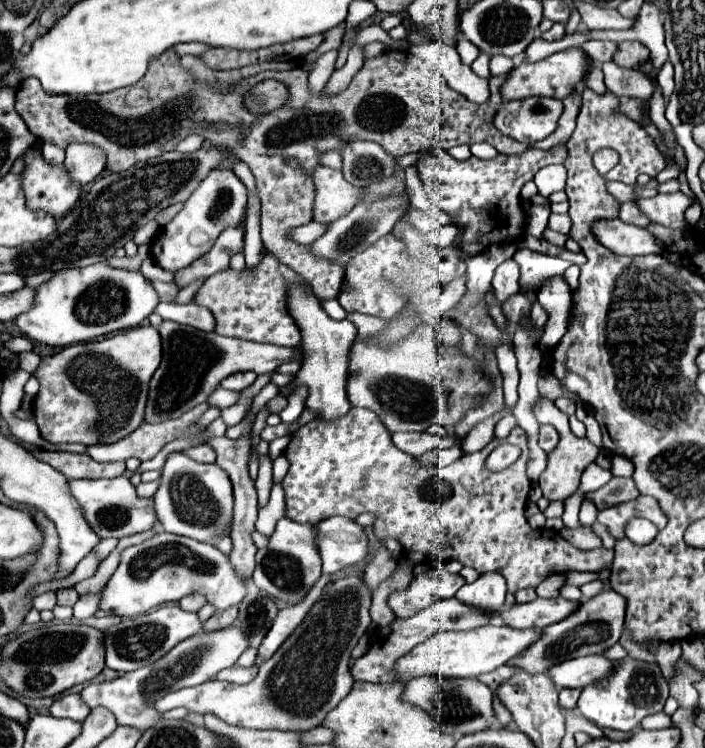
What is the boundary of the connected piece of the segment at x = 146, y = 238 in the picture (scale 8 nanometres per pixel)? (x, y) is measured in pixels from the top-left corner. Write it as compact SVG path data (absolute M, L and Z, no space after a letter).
M153 221L153 223L147 223L147 225L145 225L143 229L139 229L139 231L137 231L137 235L133 237L135 245L143 245L143 243L151 243L151 241L155 239L157 231L159 231L159 227L157 227L157 221Z

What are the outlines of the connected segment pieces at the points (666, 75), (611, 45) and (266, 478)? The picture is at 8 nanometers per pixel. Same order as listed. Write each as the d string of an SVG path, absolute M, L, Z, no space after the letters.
M667 61L665 63L665 67L663 67L663 71L659 73L659 85L661 85L661 89L663 89L663 99L665 99L665 103L669 103L669 97L671 97L671 93L673 93L673 65Z
M585 41L581 47L587 51L587 55L595 63L611 61L613 55L617 53L617 43L615 41Z
M261 455L259 457L259 477L255 481L255 487L257 487L257 493L259 493L259 507L265 507L267 501L269 501L269 487L273 485L273 473L271 473L271 459Z

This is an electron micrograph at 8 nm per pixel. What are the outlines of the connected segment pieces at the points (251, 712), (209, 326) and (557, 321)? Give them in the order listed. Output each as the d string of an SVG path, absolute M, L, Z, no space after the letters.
M353 575L345 579L337 579L331 585L327 585L325 595L319 599L303 619L303 623L285 639L285 643L277 649L277 653L265 661L259 667L257 677L247 683L247 685L235 685L235 683L225 683L225 681L209 681L197 687L185 687L173 693L167 693L155 703L155 709L165 713L175 707L187 707L189 711L197 713L215 713L219 719L223 719L229 725L239 725L247 729L279 729L279 731L309 731L313 727L319 727L325 719L325 715L339 705L343 697L349 695L353 687L353 677L349 673L349 659L351 651L357 645L359 637L367 631L371 617L369 617L369 607L371 607L371 591L365 585L363 577Z
M159 303L154 313L161 315L163 319L183 323L197 327L201 331L213 331L213 313L205 307L199 307L195 303L189 305L175 305L175 303Z
M555 275L543 283L537 299L549 315L543 337L539 339L541 351L547 351L555 347L557 339L561 339L567 331L569 307L571 307L571 287L563 275Z

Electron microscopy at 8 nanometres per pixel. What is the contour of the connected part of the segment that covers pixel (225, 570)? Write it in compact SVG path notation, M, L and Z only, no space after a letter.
M155 533L151 539L123 551L121 563L103 591L101 609L113 609L119 617L131 617L147 613L161 603L201 593L217 611L225 611L241 603L247 587L249 583L241 583L241 579L237 579L229 557L225 557L211 543L201 543L173 533Z

